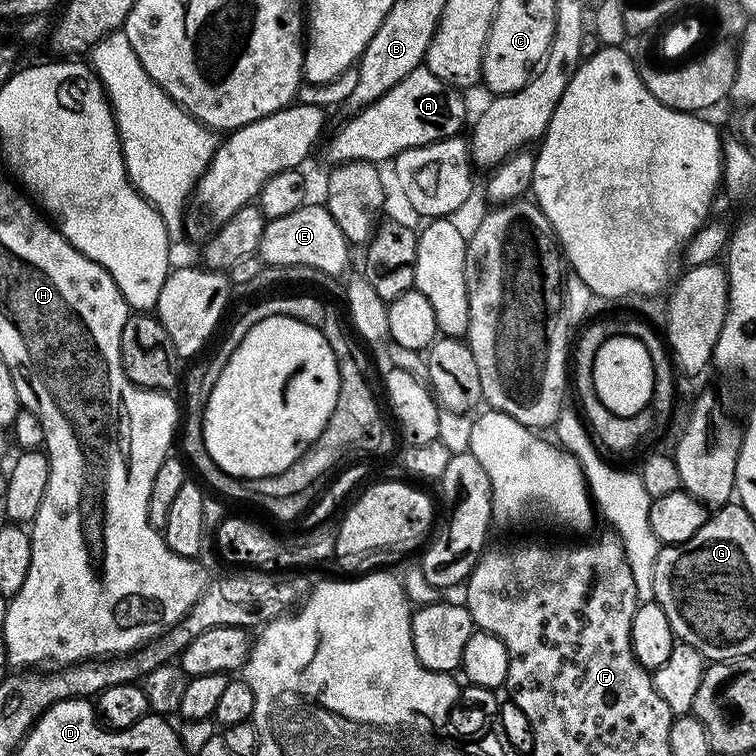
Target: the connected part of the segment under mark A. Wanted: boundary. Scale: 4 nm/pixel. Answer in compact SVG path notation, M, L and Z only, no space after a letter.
M426 66L416 68L406 74L398 86L390 86L382 98L347 117L344 128L338 129L328 144L331 163L347 164L349 160L391 161L402 150L461 135L460 127L468 116L468 104L460 96L463 95L457 89L439 80Z

